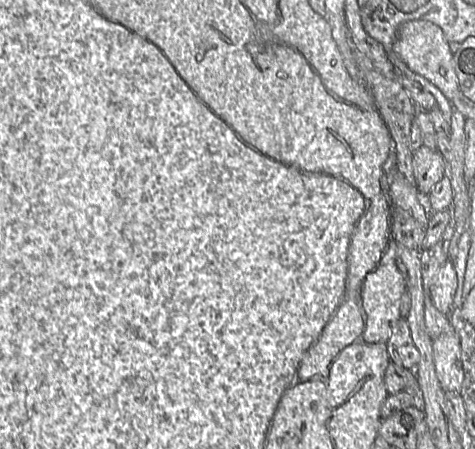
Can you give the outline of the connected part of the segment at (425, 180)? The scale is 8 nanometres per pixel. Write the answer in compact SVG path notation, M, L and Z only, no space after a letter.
M424 145L413 153L413 167L417 188L425 195L447 175L447 164L441 154Z

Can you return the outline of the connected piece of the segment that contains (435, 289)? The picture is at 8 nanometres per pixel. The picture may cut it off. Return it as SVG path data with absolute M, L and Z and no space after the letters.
M447 260L439 269L430 288L430 298L437 310L449 315L453 310L458 278L453 263Z

